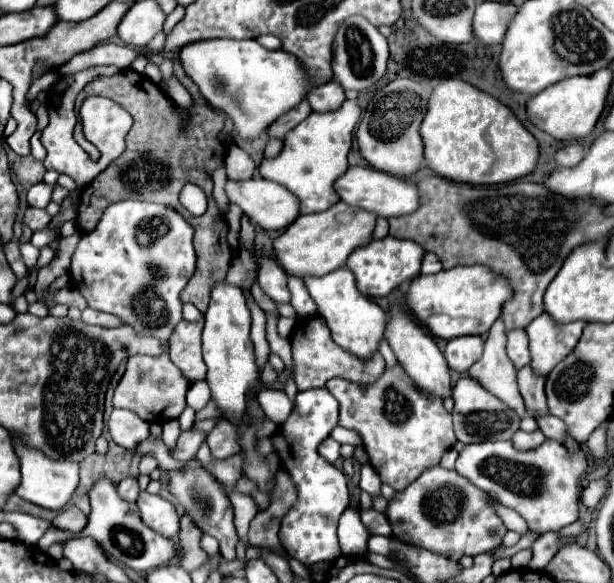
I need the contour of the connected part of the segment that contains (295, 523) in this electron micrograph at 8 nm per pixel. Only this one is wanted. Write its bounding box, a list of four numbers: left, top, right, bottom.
[272,388,350,566]

